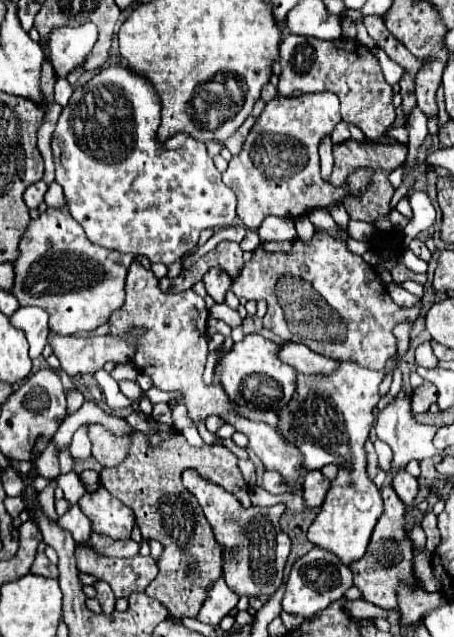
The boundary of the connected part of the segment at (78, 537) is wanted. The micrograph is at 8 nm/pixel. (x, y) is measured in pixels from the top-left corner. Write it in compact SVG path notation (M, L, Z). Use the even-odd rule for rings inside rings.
M78 504L70 506L70 510L58 519L58 523L63 530L71 533L75 542L85 542L90 538L90 520L86 520L86 514L82 514Z

